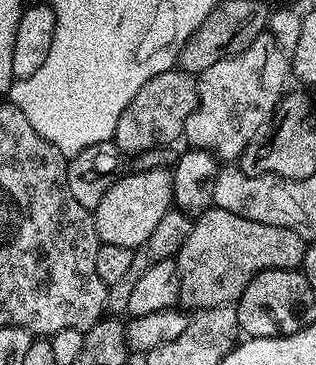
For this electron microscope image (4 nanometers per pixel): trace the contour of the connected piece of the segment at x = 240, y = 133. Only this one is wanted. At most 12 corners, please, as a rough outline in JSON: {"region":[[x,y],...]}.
{"region":[[265,31],[198,74],[188,146],[231,163],[274,118],[289,57]]}

